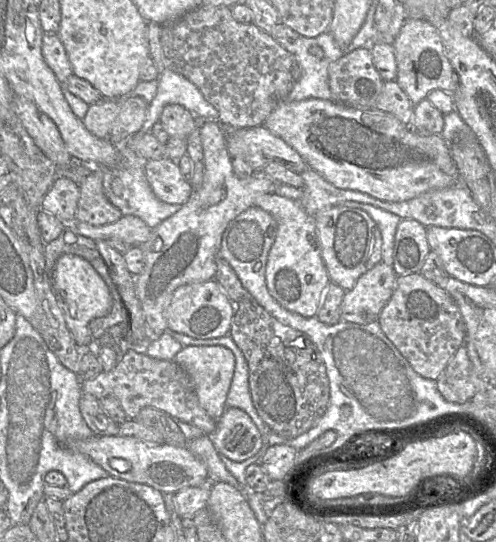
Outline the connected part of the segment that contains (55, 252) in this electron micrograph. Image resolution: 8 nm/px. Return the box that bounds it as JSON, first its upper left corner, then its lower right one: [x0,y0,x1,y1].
[44,226,100,277]

